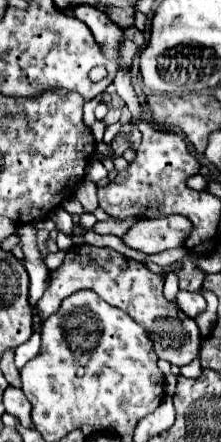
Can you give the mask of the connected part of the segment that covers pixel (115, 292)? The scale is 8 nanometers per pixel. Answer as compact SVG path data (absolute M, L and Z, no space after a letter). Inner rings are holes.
M91 245L71 247L65 255L63 265L57 271L51 271L49 275L49 285L37 303L41 309L41 317L47 319L51 313L55 313L55 309L59 309L65 297L81 289L95 291L107 303L125 311L133 321L137 321L155 343L155 353L159 355L159 359L167 359L171 365L181 367L191 363L199 355L201 345L199 327L175 303L169 303L163 297L163 277L151 273L139 261L127 259L107 247L105 249Z

